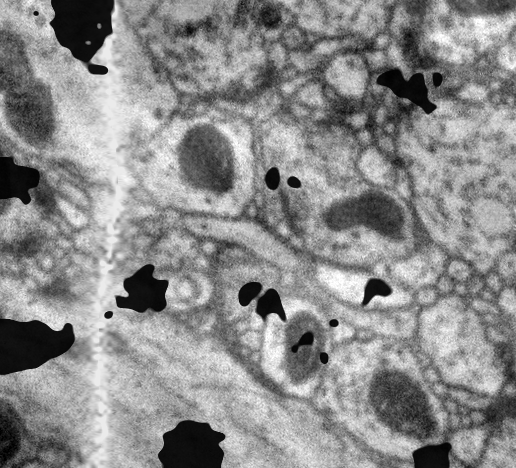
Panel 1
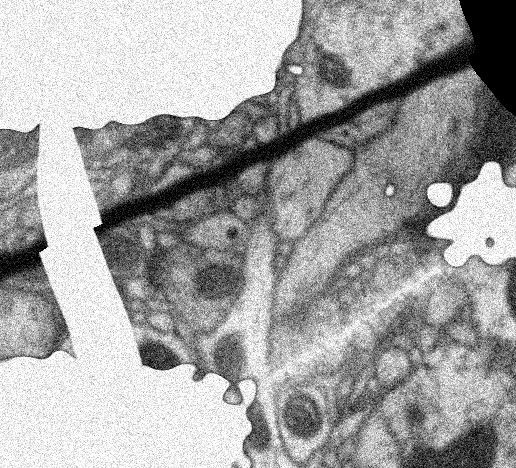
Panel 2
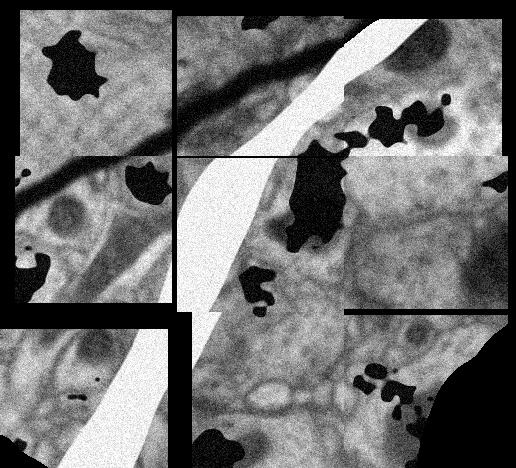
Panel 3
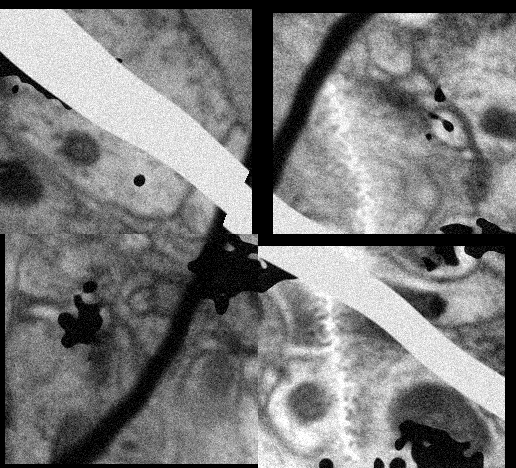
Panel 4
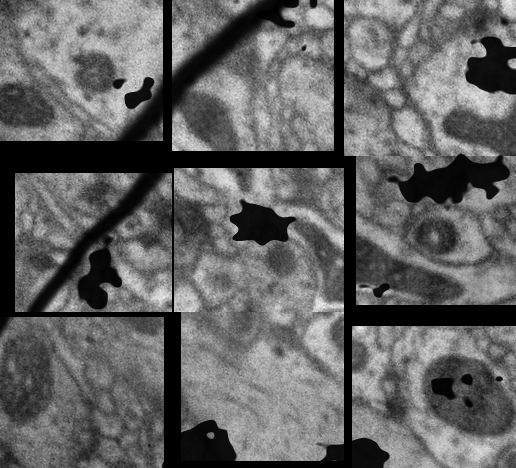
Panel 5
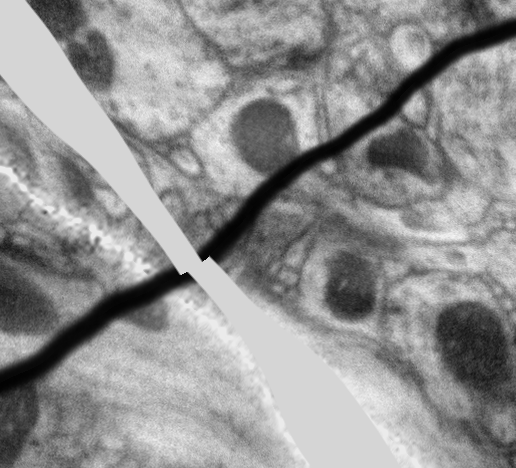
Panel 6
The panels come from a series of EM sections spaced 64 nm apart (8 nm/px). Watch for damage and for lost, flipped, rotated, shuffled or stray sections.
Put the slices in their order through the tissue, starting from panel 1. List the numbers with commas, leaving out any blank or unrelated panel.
1, 6, 3, 5, 4, 2

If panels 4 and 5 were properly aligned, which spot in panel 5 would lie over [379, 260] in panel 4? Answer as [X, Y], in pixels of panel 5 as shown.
[400, 246]

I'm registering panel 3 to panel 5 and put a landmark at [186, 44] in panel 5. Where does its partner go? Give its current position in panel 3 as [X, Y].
[436, 205]

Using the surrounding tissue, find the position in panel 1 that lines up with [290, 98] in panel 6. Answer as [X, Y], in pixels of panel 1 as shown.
[228, 127]

